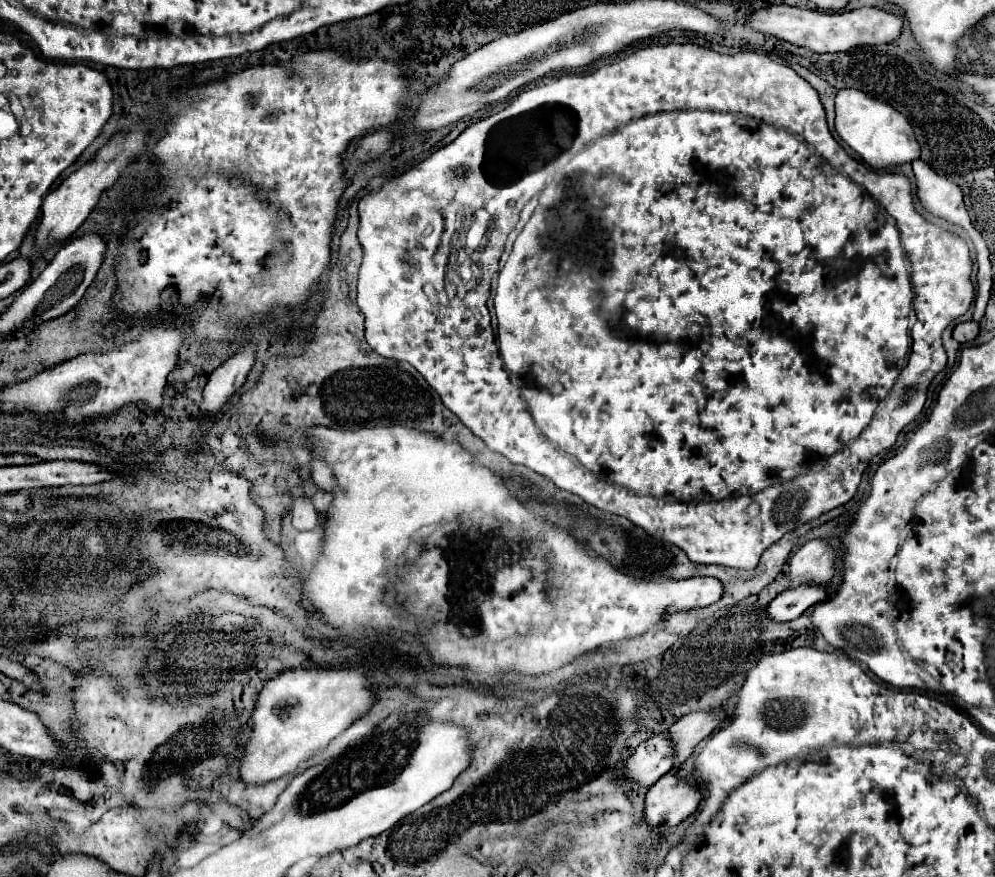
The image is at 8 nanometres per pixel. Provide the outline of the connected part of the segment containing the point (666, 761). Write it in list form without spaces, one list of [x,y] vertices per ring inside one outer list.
[[[655,735],[641,743],[627,761],[627,775],[641,785],[653,785],[675,765],[675,747],[667,735]]]

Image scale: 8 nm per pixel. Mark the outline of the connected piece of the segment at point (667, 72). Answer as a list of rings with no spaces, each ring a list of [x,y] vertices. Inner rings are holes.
[[[671,43],[671,45],[651,45],[651,47],[645,47],[645,49],[639,49],[639,51],[635,51],[635,53],[631,53],[631,55],[627,55],[627,57],[623,57],[623,59],[621,59],[621,61],[615,61],[615,63],[611,63],[611,65],[605,65],[605,67],[601,67],[601,69],[597,69],[597,71],[595,71],[595,73],[591,73],[591,75],[585,75],[585,74],[577,74],[577,73],[571,73],[571,74],[570,74],[570,75],[569,75],[569,74],[567,74],[567,75],[564,75],[564,76],[561,76],[561,79],[554,79],[554,80],[553,80],[553,79],[552,79],[552,78],[548,78],[548,80],[547,80],[547,83],[540,83],[540,82],[538,82],[538,84],[537,84],[537,85],[536,85],[536,86],[535,86],[535,85],[534,85],[534,86],[533,86],[533,87],[532,87],[532,88],[530,88],[530,89],[529,89],[529,91],[523,91],[523,93],[521,93],[521,95],[519,95],[519,97],[517,97],[517,99],[515,99],[515,101],[513,101],[513,103],[511,103],[511,105],[509,105],[509,107],[507,107],[507,109],[503,109],[503,111],[499,111],[499,113],[497,113],[497,115],[491,115],[491,117],[487,117],[487,119],[483,119],[483,121],[477,121],[477,123],[473,123],[473,125],[471,125],[471,127],[467,127],[467,129],[465,129],[465,131],[463,131],[463,133],[461,133],[461,135],[459,135],[459,137],[457,137],[457,139],[455,139],[455,141],[451,141],[451,143],[449,143],[449,147],[447,147],[447,149],[439,149],[439,151],[435,151],[435,153],[433,153],[433,155],[429,155],[429,157],[427,157],[427,159],[425,159],[425,161],[421,161],[421,163],[417,163],[417,165],[415,165],[415,167],[411,167],[411,169],[409,169],[409,171],[405,171],[405,173],[403,173],[403,175],[399,175],[399,177],[393,177],[393,179],[389,179],[389,181],[385,181],[385,183],[383,183],[383,185],[381,185],[381,187],[379,187],[379,189],[377,189],[377,191],[371,191],[371,193],[367,193],[367,195],[365,195],[365,197],[363,197],[363,199],[361,199],[361,201],[359,201],[359,217],[361,217],[361,225],[359,225],[359,241],[361,241],[361,247],[363,247],[363,263],[361,263],[361,271],[359,271],[359,295],[357,295],[357,305],[359,305],[359,309],[361,309],[361,313],[363,313],[363,315],[365,315],[365,339],[367,339],[367,343],[369,343],[369,347],[371,347],[371,349],[373,349],[373,351],[377,351],[377,353],[379,353],[379,355],[383,355],[383,357],[389,357],[389,359],[397,359],[397,361],[407,361],[407,363],[411,363],[411,365],[413,365],[413,367],[415,367],[415,369],[417,369],[417,371],[419,371],[419,373],[421,373],[421,375],[423,375],[423,379],[425,379],[425,381],[427,381],[427,383],[429,383],[429,385],[431,385],[431,387],[433,387],[433,389],[435,389],[435,391],[437,391],[437,393],[439,393],[439,397],[441,397],[441,401],[443,401],[443,405],[447,405],[447,407],[449,407],[449,411],[453,411],[453,413],[455,413],[455,415],[457,415],[457,417],[459,417],[459,419],[461,419],[461,421],[463,421],[463,423],[465,423],[465,425],[467,425],[467,427],[471,427],[471,431],[473,431],[473,433],[475,433],[475,435],[479,435],[479,437],[481,437],[481,439],[483,439],[483,441],[485,441],[485,445],[487,445],[487,447],[489,447],[489,449],[491,449],[491,451],[497,451],[497,453],[501,453],[501,455],[505,455],[505,457],[507,457],[507,459],[509,459],[509,461],[511,461],[511,463],[519,463],[519,465],[525,465],[525,467],[529,467],[529,469],[533,469],[533,471],[535,471],[535,473],[539,473],[539,475],[543,475],[543,477],[547,477],[547,479],[551,479],[551,481],[553,481],[553,483],[555,483],[555,485],[559,485],[559,487],[561,487],[561,489],[565,489],[565,491],[571,491],[571,493],[575,493],[575,495],[579,495],[579,497],[583,497],[583,499],[585,499],[585,501],[587,501],[587,503],[589,503],[589,505],[593,505],[593,507],[597,507],[597,509],[601,509],[601,511],[607,511],[607,513],[613,513],[613,515],[621,515],[621,517],[627,517],[627,519],[629,519],[629,521],[631,521],[631,523],[633,523],[633,525],[637,525],[637,527],[641,527],[641,529],[645,529],[645,531],[647,531],[647,533],[649,533],[649,535],[653,535],[653,537],[657,537],[657,539],[663,539],[663,541],[667,541],[667,543],[673,543],[673,545],[677,545],[677,547],[681,547],[681,549],[683,549],[683,551],[685,551],[685,553],[687,553],[687,557],[689,557],[689,559],[691,559],[691,561],[693,561],[693,563],[707,563],[707,565],[709,565],[709,563],[715,563],[715,565],[725,565],[725,567],[735,567],[735,569],[755,569],[755,567],[757,567],[757,563],[759,563],[759,557],[761,557],[761,553],[763,553],[763,551],[765,551],[765,549],[767,549],[767,547],[771,547],[771,545],[773,545],[773,543],[775,543],[775,541],[779,541],[779,539],[781,539],[781,537],[783,537],[783,535],[785,535],[785,533],[789,533],[789,531],[793,531],[793,529],[797,529],[797,527],[801,527],[801,525],[803,525],[803,523],[807,523],[807,521],[811,521],[811,519],[815,519],[815,517],[819,517],[819,515],[823,515],[823,513],[827,513],[827,511],[831,511],[831,509],[835,509],[835,507],[839,507],[839,505],[845,505],[845,503],[847,503],[847,501],[851,501],[851,499],[853,499],[853,497],[855,497],[855,493],[857,493],[857,487],[859,487],[859,483],[861,483],[861,475],[863,475],[863,471],[865,471],[865,467],[867,467],[867,463],[869,463],[869,461],[871,461],[871,459],[873,459],[873,457],[875,457],[875,455],[877,455],[877,453],[879,453],[879,451],[885,451],[885,449],[889,449],[889,447],[893,447],[893,445],[895,445],[895,441],[897,441],[897,435],[899,435],[899,433],[901,433],[901,429],[903,429],[903,427],[905,427],[905,425],[909,425],[909,423],[911,423],[911,421],[915,421],[915,419],[917,419],[917,415],[919,415],[919,413],[921,413],[921,411],[923,411],[923,405],[925,405],[925,399],[927,399],[927,387],[929,387],[929,383],[931,383],[931,381],[933,381],[933,377],[935,377],[935,375],[937,375],[937,373],[939,373],[939,371],[941,371],[941,369],[943,369],[943,367],[945,367],[945,363],[947,363],[947,355],[945,355],[945,349],[943,349],[943,345],[941,345],[941,333],[943,333],[943,329],[945,329],[945,327],[947,327],[947,325],[949,325],[949,323],[951,323],[951,321],[955,321],[955,319],[957,319],[957,317],[959,317],[959,315],[963,315],[963,313],[965,313],[965,311],[967,311],[967,309],[969,309],[969,305],[971,305],[971,301],[973,301],[973,285],[971,285],[971,279],[969,279],[969,275],[971,275],[971,259],[969,259],[969,249],[967,249],[967,243],[965,243],[965,249],[961,249],[961,239],[959,239],[959,237],[957,237],[957,235],[953,235],[953,233],[947,233],[947,231],[943,231],[943,229],[939,229],[939,227],[937,227],[937,225],[933,225],[933,223],[927,223],[927,219],[923,219],[923,217],[921,217],[921,215],[919,215],[919,213],[917,213],[917,211],[915,211],[915,205],[913,205],[913,195],[911,195],[911,181],[909,181],[909,179],[907,179],[907,177],[905,177],[905,175],[903,175],[903,173],[889,173],[889,171],[883,171],[883,175],[881,175],[881,171],[875,171],[875,169],[869,169],[869,167],[867,167],[867,175],[865,175],[865,165],[863,165],[863,163],[859,163],[859,161],[855,161],[855,159],[851,159],[851,157],[849,157],[849,155],[847,155],[847,153],[845,153],[845,149],[843,149],[843,147],[841,147],[841,145],[839,145],[839,143],[837,143],[837,141],[835,141],[835,139],[833,139],[833,135],[831,135],[831,133],[829,133],[829,129],[827,129],[827,121],[825,121],[825,109],[823,109],[823,105],[821,105],[821,101],[819,101],[819,95],[817,95],[817,91],[815,91],[815,89],[813,89],[813,87],[811,87],[811,85],[809,85],[809,83],[807,83],[807,81],[805,81],[805,79],[803,79],[803,77],[799,77],[799,75],[797,75],[797,73],[795,73],[795,71],[793,71],[793,69],[791,69],[791,67],[787,67],[787,65],[783,65],[783,63],[777,63],[777,61],[773,61],[773,59],[769,59],[769,57],[765,57],[765,55],[759,55],[759,53],[737,53],[737,55],[719,55],[719,53],[715,53],[715,51],[709,51],[709,49],[705,49],[705,47],[699,47],[699,45],[693,45],[693,43],[683,43],[683,45],[675,45],[675,43]],[[673,109],[707,109],[707,111],[673,111]],[[791,133],[793,133],[793,135],[799,135],[799,137],[803,137],[803,139],[805,139],[805,141],[807,141],[807,143],[809,143],[809,145],[813,145],[813,147],[815,147],[815,151],[817,151],[817,153],[819,153],[819,155],[821,155],[821,157],[819,157],[819,155],[815,155],[815,153],[813,153],[813,151],[811,151],[811,149],[809,149],[809,147],[807,147],[807,145],[805,145],[805,143],[803,143],[803,141],[799,141],[799,139],[797,139],[797,137],[793,137],[793,135],[791,135]],[[581,191],[583,191],[583,193],[585,193],[585,195],[587,195],[587,199],[589,199],[589,203],[591,203],[591,211],[593,211],[593,213],[597,213],[597,217],[599,217],[599,229],[589,229],[589,227],[583,227],[583,229],[581,229],[581,227],[579,227],[579,229],[575,229],[575,225],[565,225],[565,221],[581,221],[581,223],[587,223],[587,219],[591,219],[591,215],[589,215],[589,211],[587,211],[587,199],[583,199],[583,195],[581,195]],[[533,197],[538,197],[538,201],[539,201],[539,202],[538,202],[538,205],[537,205],[537,207],[536,207],[536,208],[535,208],[535,210],[534,210],[534,211],[533,211],[533,212],[532,212],[532,215],[531,215],[531,217],[530,217],[530,219],[529,219],[529,220],[528,220],[528,221],[527,221],[527,223],[526,223],[526,224],[525,224],[525,226],[524,226],[524,227],[523,227],[523,228],[517,228],[517,223],[518,223],[518,221],[519,221],[519,218],[520,218],[520,213],[521,213],[521,211],[522,211],[522,209],[523,209],[523,207],[524,207],[524,206],[525,206],[525,203],[527,203],[527,204],[528,204],[528,202],[529,202],[529,201],[533,201],[533,200],[531,200],[531,199],[532,199],[532,198],[533,198]],[[447,203],[451,203],[451,255],[459,255],[459,261],[467,261],[467,263],[465,263],[465,265],[467,265],[467,269],[461,269],[461,275],[451,275],[451,289],[448,289],[448,286],[449,286],[449,285],[448,285],[448,284],[449,284],[449,282],[448,282],[448,281],[447,281],[447,280],[445,280],[445,279],[443,279],[443,275],[435,275],[435,251],[437,251],[437,249],[439,249],[439,239],[441,239],[441,229],[443,229],[443,221],[445,221],[445,217],[443,217],[443,211],[445,211],[445,207],[447,207]],[[555,203],[559,203],[559,207],[557,207],[557,209],[559,209],[559,221],[563,221],[563,223],[561,223],[561,225],[559,225],[559,223],[557,223],[557,215],[555,215],[555,213],[553,213],[553,207],[555,207]],[[849,241],[851,241],[851,273],[849,273],[849,253],[847,253],[847,249],[849,249]],[[833,367],[837,367],[837,373],[831,373],[831,369],[833,369]],[[801,453],[803,453],[803,467],[809,467],[809,465],[813,465],[813,463],[815,463],[815,461],[819,461],[819,459],[825,459],[825,457],[829,457],[829,455],[831,455],[831,459],[829,459],[829,465],[825,465],[825,467],[823,467],[823,469],[821,469],[821,471],[809,471],[809,473],[805,473],[805,475],[799,475],[799,473],[801,473]],[[769,479],[791,479],[791,481],[787,481],[787,483],[785,483],[785,485],[783,485],[783,483],[781,483],[781,485],[777,485],[777,487],[775,487],[775,485],[773,485],[773,487],[769,487]],[[657,497],[675,497],[675,499],[681,499],[681,501],[691,501],[691,503],[681,503],[681,501],[673,501],[673,503],[667,503],[667,501],[663,501],[663,499],[657,499]],[[751,503],[757,503],[757,505],[759,505],[759,515],[755,515],[755,517],[751,517],[751,515],[749,515],[749,513],[747,513],[747,507],[749,507],[749,505],[751,505]]]

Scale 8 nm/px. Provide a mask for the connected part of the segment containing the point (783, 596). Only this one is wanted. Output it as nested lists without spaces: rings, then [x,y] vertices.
[[[801,583],[793,589],[787,589],[779,593],[767,607],[767,613],[775,621],[791,621],[805,613],[805,609],[813,607],[815,603],[821,603],[827,599],[827,585],[813,585],[813,583]]]

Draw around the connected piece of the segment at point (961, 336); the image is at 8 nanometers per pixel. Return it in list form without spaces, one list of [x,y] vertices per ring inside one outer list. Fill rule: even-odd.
[[[967,321],[967,323],[959,323],[955,329],[953,329],[953,337],[959,341],[959,343],[967,343],[967,341],[973,341],[979,333],[979,323],[975,321]]]

